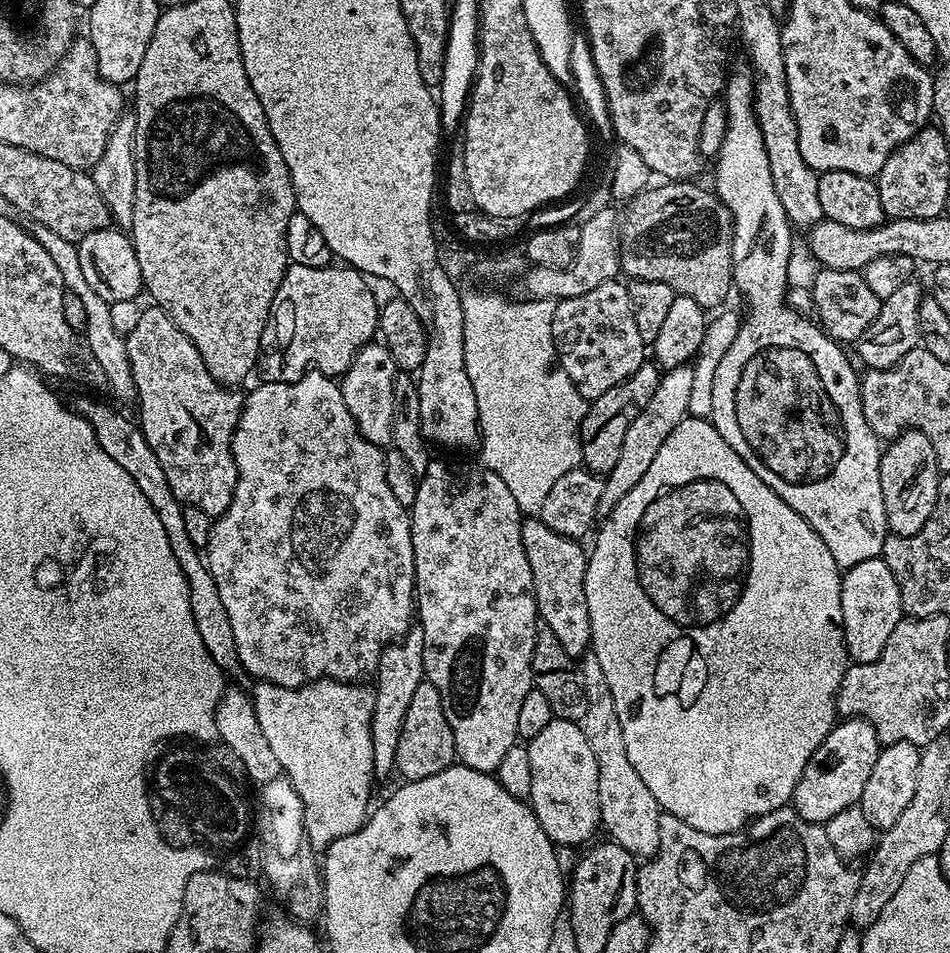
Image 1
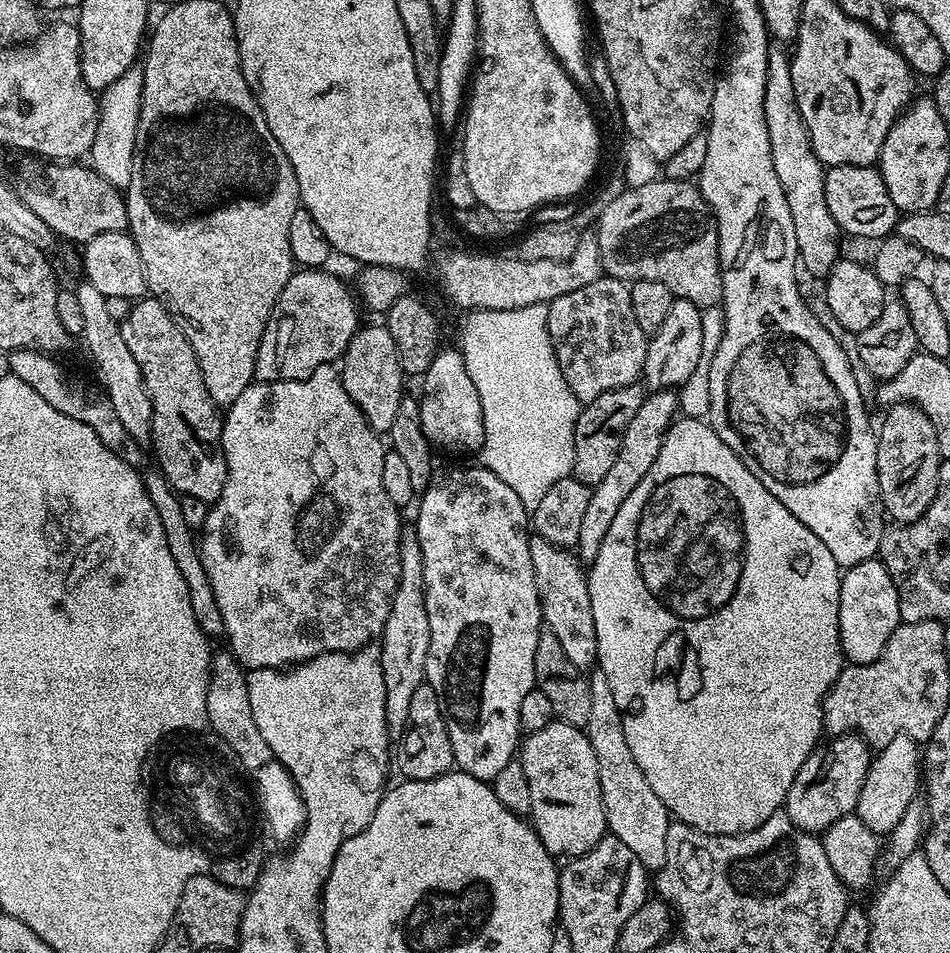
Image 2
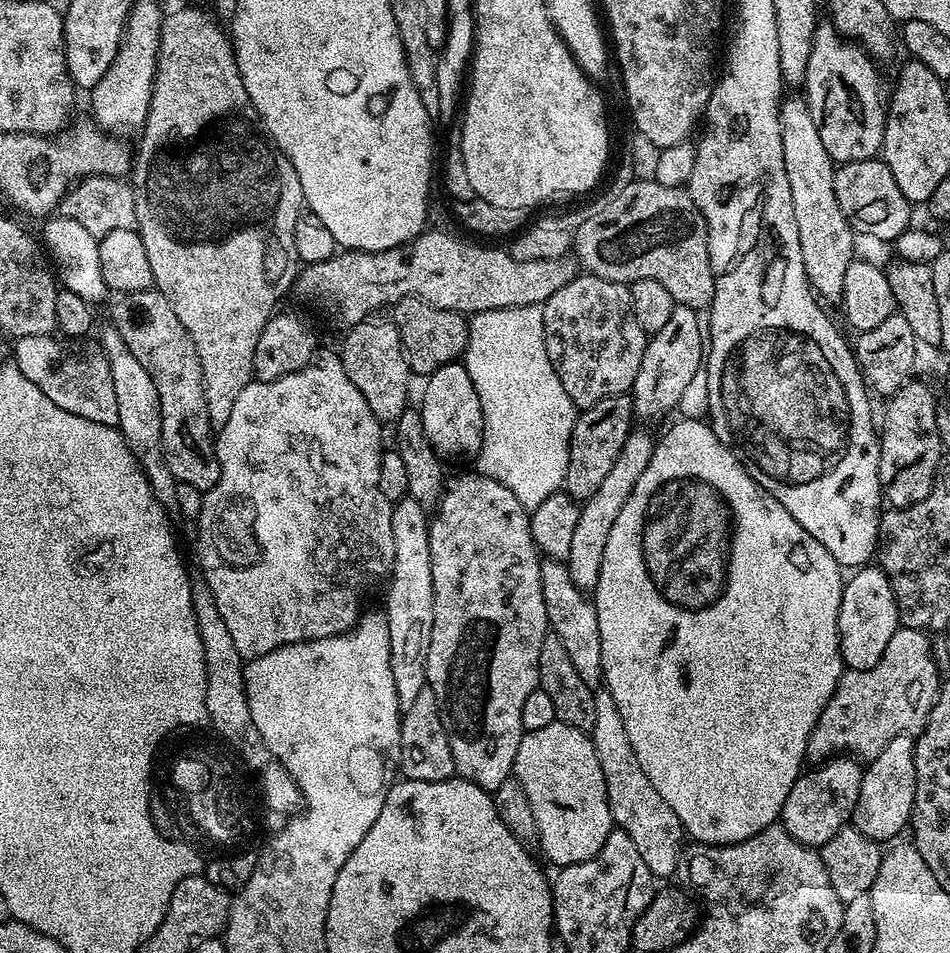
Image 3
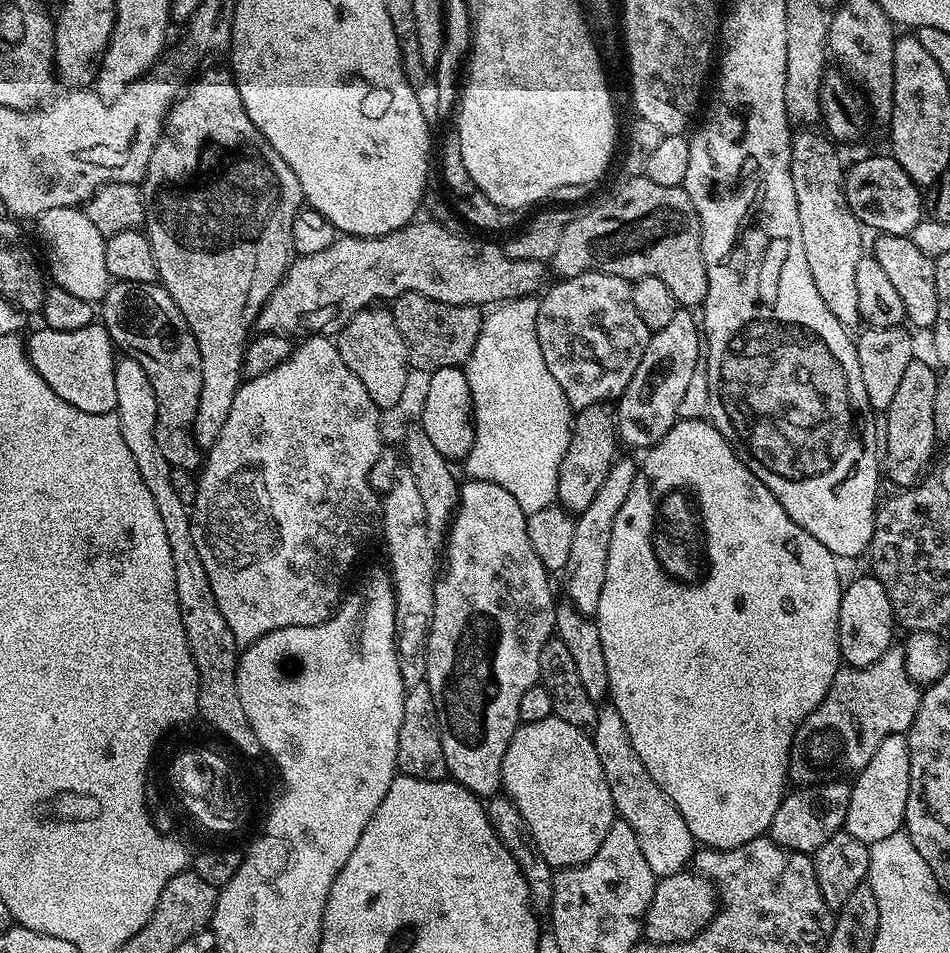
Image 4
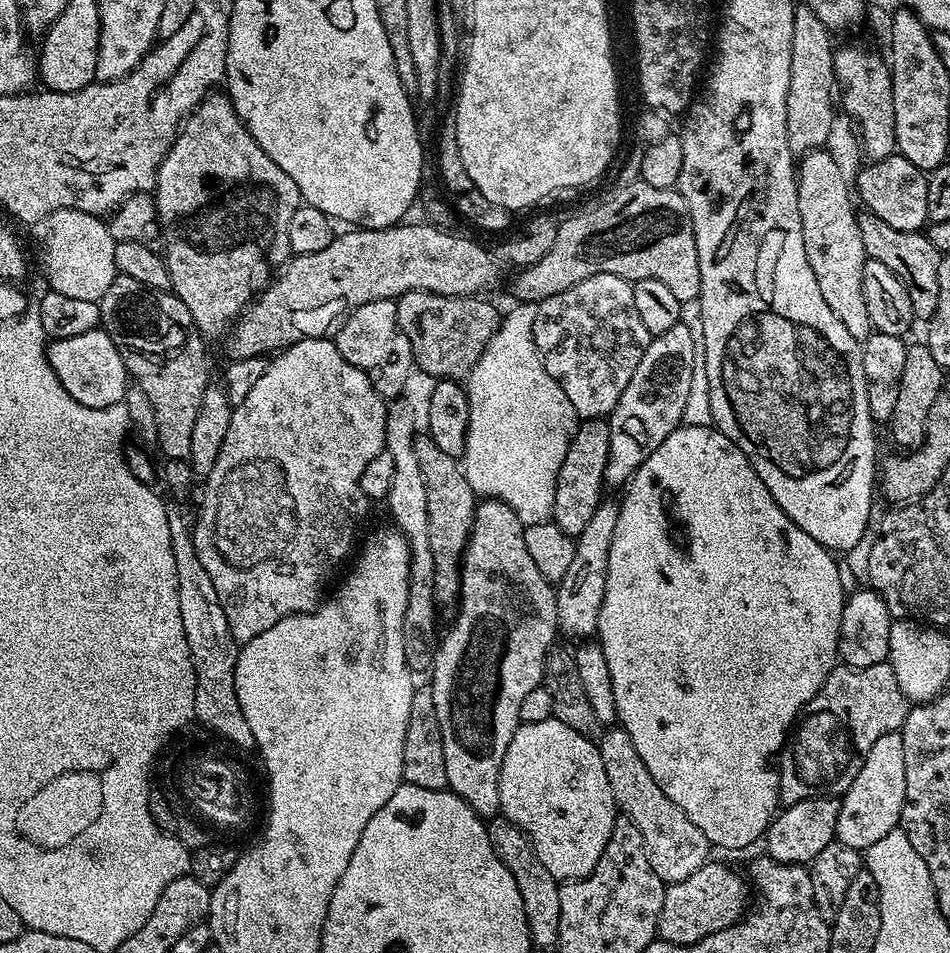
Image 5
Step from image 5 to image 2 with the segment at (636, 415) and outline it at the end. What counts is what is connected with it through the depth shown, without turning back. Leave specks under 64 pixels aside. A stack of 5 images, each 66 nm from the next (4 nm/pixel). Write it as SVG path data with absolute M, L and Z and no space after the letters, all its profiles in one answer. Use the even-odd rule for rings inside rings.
M673 299L662 326L648 341L642 380L652 390L679 390L702 358L702 309L694 302Z

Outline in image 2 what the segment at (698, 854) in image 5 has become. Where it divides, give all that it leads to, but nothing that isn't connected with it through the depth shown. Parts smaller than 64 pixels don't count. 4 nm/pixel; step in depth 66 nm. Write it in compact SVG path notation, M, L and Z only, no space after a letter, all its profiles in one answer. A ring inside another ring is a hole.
M596 670L591 673L590 683L590 722L586 729L590 746L594 746L594 758L598 758L598 782L602 786L602 806L606 814L608 832L611 835L622 838L627 848L642 862L642 866L649 870L659 870L666 862L666 830L670 823L670 813L650 790L650 782L646 782L646 774L642 774L642 769L638 762L634 762L634 754L630 754L630 746L626 742L626 734L622 730L622 718L618 714L618 706L614 706L614 693L610 690L610 682L606 682L606 674Z

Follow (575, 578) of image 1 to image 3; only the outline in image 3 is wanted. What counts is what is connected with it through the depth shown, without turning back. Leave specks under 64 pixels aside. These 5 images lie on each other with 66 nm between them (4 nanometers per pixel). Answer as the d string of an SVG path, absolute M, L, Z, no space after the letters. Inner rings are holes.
M541 559L542 602L546 602L546 618L551 635L562 642L570 663L574 665L582 682L593 690L604 683L602 670L602 634L598 634L598 614L595 603L570 578L570 570L563 560Z

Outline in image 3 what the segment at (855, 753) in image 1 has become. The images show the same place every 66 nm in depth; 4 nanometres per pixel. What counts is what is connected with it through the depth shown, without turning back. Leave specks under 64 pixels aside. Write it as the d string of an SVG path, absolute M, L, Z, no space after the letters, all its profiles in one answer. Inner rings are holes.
M837 754L810 768L801 771L790 794L786 794L779 823L790 834L790 838L819 850L851 821L858 802L858 790L862 790L864 768L861 761L847 754Z

